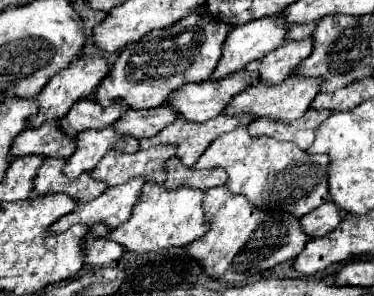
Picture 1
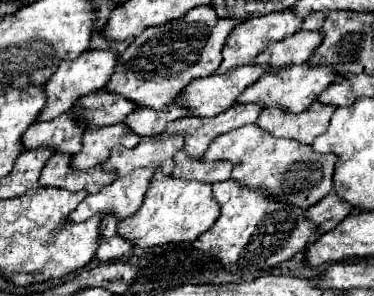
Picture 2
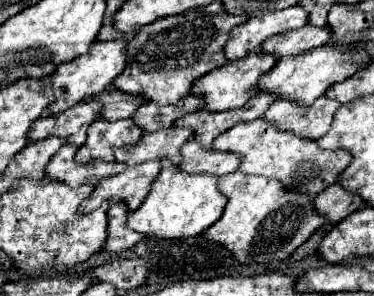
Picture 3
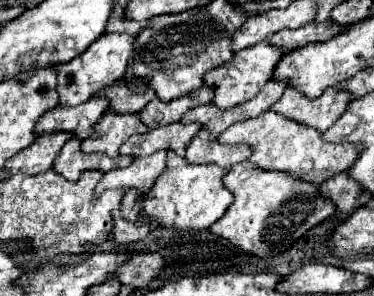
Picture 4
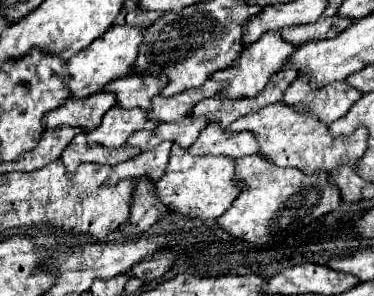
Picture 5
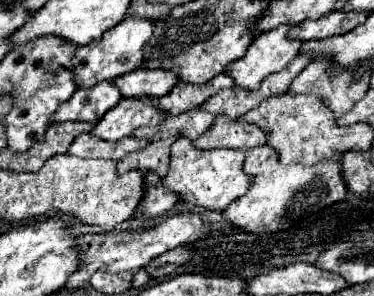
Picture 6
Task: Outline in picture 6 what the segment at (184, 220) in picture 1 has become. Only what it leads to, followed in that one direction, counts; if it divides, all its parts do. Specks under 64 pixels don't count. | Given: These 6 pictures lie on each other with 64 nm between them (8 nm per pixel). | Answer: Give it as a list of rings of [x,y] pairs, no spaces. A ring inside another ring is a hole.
[[[180,136],[172,144],[172,160],[170,170],[164,176],[164,184],[178,192],[182,200],[204,206],[210,210],[224,210],[232,200],[244,196],[252,184],[252,176],[244,172],[246,152],[232,148],[216,148],[216,150],[200,150],[192,144],[190,138]]]

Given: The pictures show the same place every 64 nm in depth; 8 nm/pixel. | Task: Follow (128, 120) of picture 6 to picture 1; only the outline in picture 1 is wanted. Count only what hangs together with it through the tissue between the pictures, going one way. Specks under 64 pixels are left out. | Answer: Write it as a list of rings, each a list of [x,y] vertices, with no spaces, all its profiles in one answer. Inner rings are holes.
[[[112,126],[102,130],[84,130],[78,134],[76,152],[68,158],[64,166],[64,174],[68,174],[68,178],[76,178],[82,172],[90,172],[110,148],[136,152],[138,140],[134,136],[124,136],[116,132]]]

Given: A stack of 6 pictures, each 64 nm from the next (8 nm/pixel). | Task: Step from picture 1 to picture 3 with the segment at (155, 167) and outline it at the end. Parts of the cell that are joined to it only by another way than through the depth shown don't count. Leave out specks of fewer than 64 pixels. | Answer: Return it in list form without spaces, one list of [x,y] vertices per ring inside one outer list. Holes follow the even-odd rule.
[[[176,126],[148,132],[136,144],[116,148],[116,160],[134,166],[154,158],[172,158],[174,164],[180,164],[180,146],[192,136],[194,136],[192,128],[176,128]]]

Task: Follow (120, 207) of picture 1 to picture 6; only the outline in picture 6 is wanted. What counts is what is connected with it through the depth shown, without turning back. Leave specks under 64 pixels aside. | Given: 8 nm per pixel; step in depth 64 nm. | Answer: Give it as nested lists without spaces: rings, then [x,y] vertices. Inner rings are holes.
[[[176,134],[156,140],[156,142],[150,142],[142,150],[130,152],[128,156],[124,156],[118,162],[118,172],[126,172],[126,170],[136,168],[136,170],[154,170],[160,176],[164,176],[170,168],[170,146],[174,140],[176,140]]]

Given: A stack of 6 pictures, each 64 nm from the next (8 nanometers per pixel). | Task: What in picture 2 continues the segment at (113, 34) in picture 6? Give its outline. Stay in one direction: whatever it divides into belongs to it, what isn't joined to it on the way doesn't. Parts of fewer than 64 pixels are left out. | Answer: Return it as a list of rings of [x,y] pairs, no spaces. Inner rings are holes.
[[[86,50],[82,56],[78,56],[72,62],[60,62],[58,70],[52,74],[52,78],[46,82],[48,88],[48,104],[44,106],[44,112],[40,114],[40,120],[52,120],[64,112],[68,112],[80,96],[98,92],[106,86],[112,72],[116,70],[118,54],[114,50]]]

